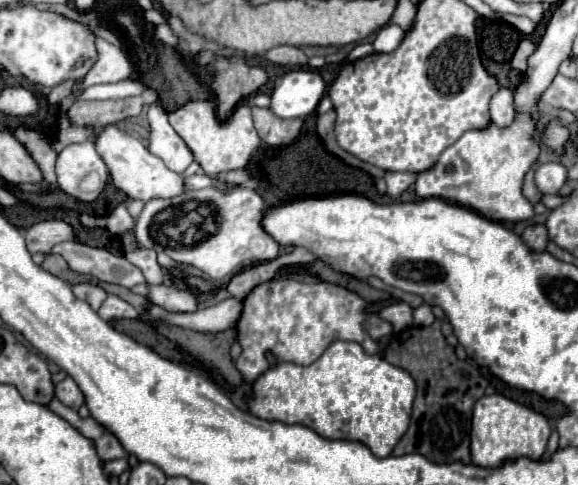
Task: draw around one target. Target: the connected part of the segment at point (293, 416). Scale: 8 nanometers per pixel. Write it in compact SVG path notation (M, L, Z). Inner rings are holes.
M332 341L328 349L310 365L280 363L262 373L252 389L250 411L266 421L280 421L286 425L304 425L324 439L346 439L364 443L376 457L388 457L400 437L406 433L412 415L412 401L416 397L416 381L406 369L390 365L382 355L368 355L360 343Z

